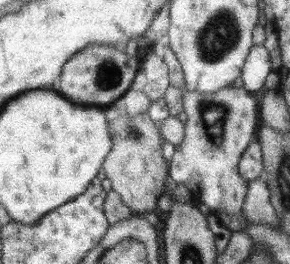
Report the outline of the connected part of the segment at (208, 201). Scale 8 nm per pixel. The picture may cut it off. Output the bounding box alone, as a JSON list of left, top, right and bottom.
[163,48,257,232]

